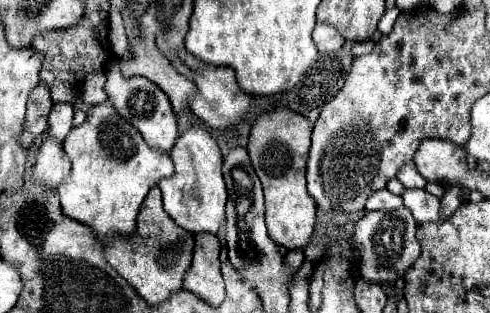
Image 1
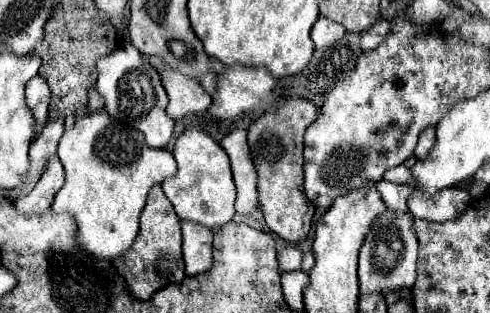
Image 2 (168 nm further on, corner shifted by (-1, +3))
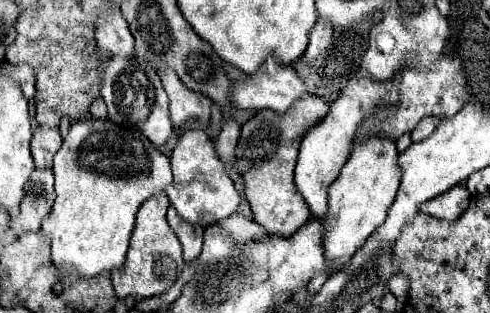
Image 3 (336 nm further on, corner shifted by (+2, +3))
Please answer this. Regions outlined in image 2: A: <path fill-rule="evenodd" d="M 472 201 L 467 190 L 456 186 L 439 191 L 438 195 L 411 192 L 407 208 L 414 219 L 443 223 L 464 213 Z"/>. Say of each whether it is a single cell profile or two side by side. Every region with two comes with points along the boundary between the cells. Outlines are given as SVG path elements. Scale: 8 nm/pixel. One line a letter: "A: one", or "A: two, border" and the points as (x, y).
A: one

